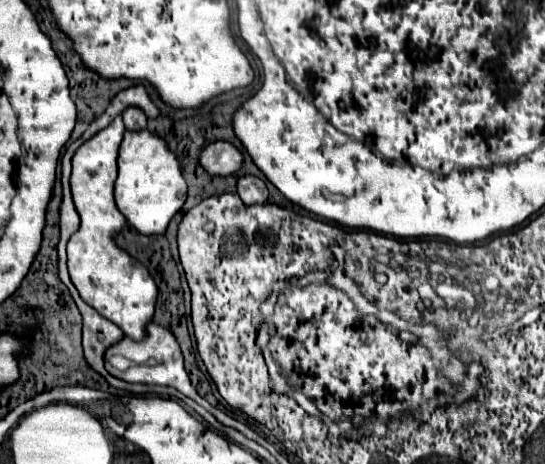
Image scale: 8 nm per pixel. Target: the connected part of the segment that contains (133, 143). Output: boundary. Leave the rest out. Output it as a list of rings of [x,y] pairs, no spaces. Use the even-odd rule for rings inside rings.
[[[149,130],[125,132],[119,148],[119,178],[115,182],[115,202],[127,222],[141,234],[163,234],[171,218],[187,198],[187,184],[175,154]]]

